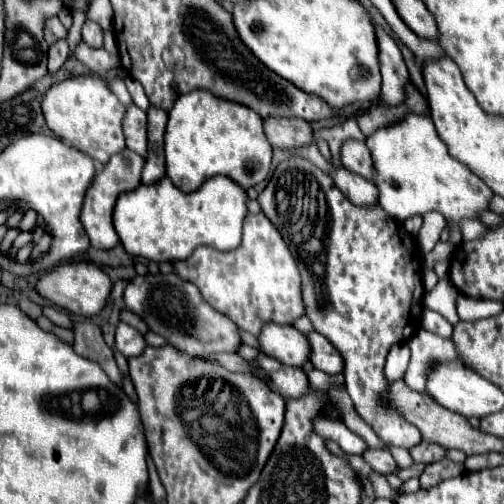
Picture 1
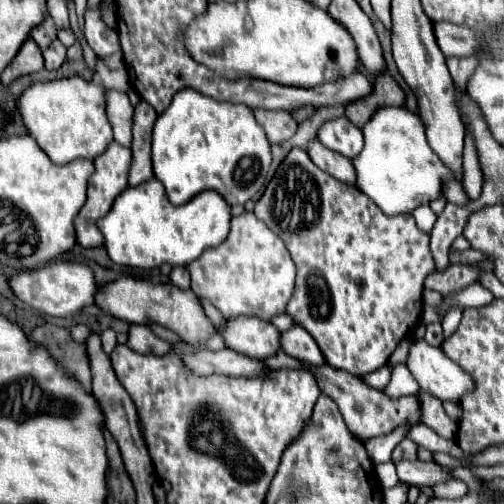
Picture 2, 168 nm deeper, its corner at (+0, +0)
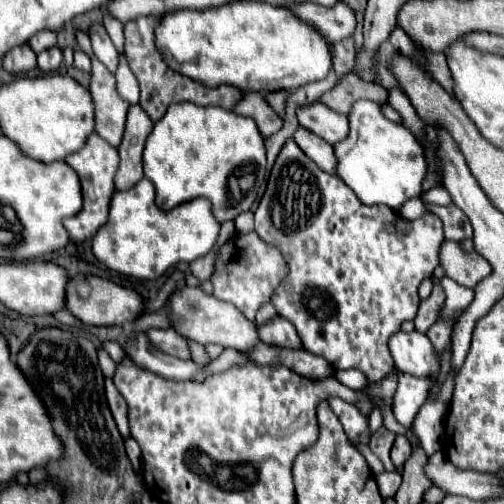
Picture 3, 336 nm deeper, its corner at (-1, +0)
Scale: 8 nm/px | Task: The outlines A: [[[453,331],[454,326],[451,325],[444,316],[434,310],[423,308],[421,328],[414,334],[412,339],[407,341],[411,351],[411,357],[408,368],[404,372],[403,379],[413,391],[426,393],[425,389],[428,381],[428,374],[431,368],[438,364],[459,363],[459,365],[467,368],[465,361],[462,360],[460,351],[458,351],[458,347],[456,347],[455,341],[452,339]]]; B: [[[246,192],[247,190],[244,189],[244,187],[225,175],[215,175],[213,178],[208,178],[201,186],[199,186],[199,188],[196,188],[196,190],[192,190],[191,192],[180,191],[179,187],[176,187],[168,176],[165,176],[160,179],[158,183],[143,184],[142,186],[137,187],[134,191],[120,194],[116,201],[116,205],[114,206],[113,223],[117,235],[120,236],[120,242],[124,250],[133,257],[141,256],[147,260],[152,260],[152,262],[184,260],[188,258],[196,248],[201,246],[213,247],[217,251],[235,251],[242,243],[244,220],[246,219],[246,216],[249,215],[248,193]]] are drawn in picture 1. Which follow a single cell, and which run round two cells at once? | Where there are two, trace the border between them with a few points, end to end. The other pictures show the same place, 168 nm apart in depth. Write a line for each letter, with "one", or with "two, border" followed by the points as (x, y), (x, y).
A: two, border (421, 328), (436, 332), (451, 338)
B: one

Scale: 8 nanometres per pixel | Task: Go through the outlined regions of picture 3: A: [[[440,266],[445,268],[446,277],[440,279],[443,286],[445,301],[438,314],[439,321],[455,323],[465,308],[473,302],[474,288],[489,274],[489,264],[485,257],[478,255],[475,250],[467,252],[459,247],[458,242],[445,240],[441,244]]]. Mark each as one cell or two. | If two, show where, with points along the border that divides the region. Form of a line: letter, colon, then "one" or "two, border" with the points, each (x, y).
A: two, border (446, 277), (453, 282), (473, 289)

